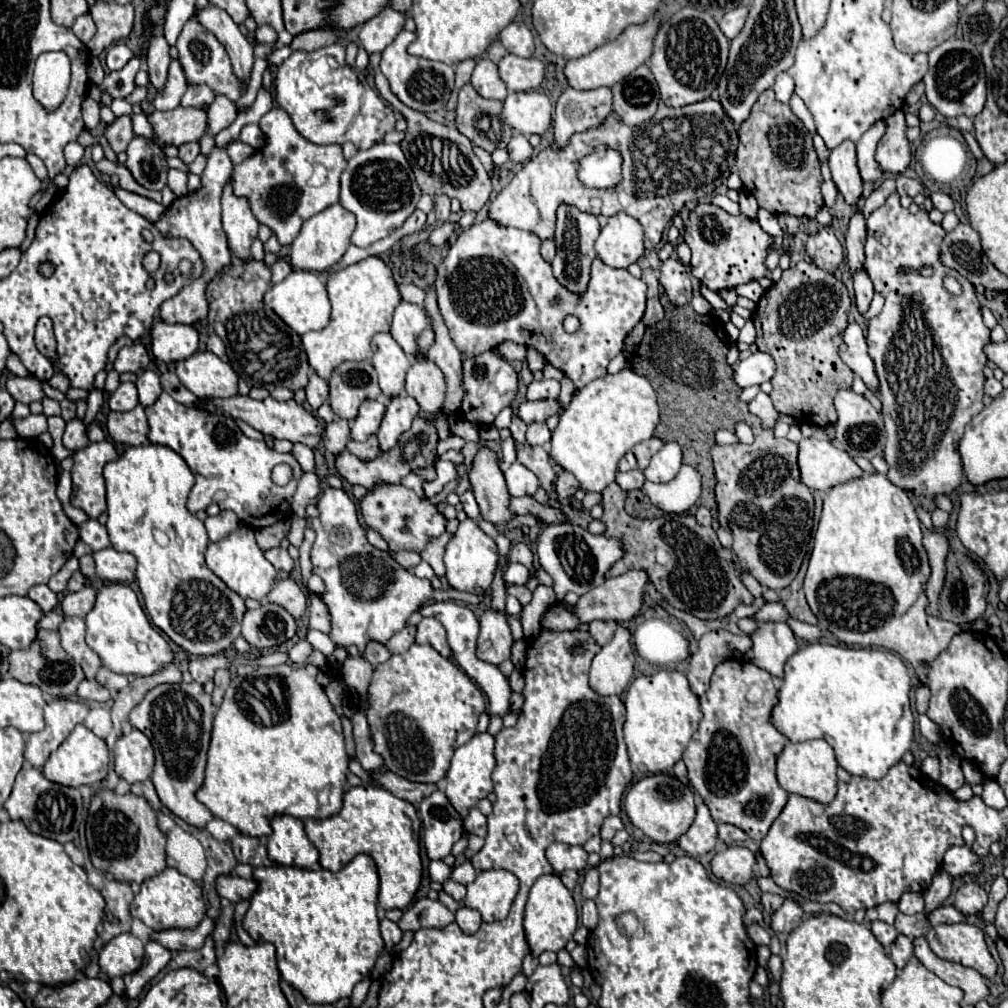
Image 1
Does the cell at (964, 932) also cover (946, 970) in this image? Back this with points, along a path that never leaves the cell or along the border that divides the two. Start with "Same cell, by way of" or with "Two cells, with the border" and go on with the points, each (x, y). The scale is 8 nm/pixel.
Two cells, with the border (925, 937), (930, 949), (940, 959), (953, 961), (954, 963), (964, 965), (964, 967), (976, 969), (989, 982)

